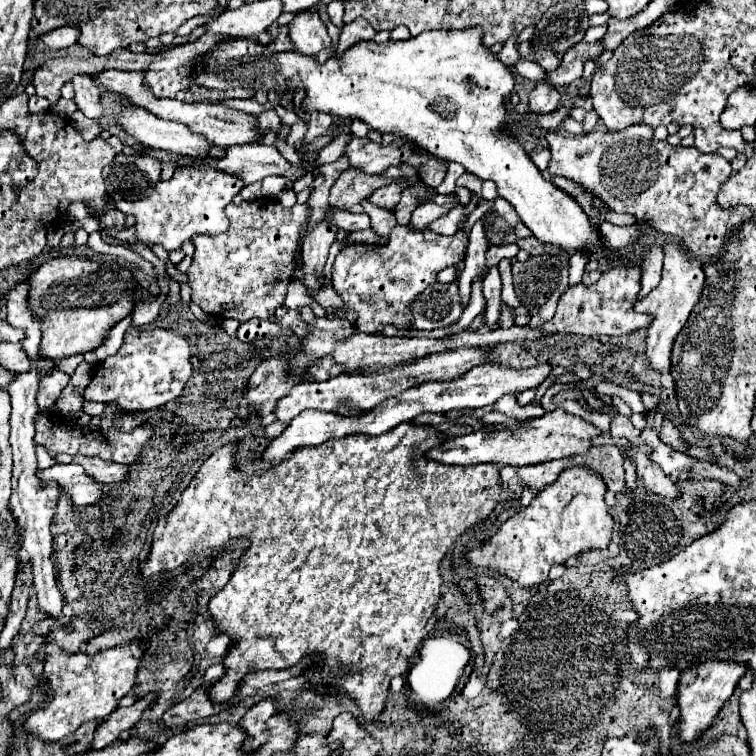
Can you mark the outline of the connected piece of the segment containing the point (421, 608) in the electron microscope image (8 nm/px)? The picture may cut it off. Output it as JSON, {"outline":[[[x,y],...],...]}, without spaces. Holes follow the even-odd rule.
{"outline":[[[404,422],[404,426],[396,426],[396,430],[390,430],[388,434],[382,436],[366,436],[366,434],[348,434],[344,438],[332,438],[320,446],[306,446],[300,448],[296,452],[292,452],[292,456],[286,462],[280,462],[276,466],[272,466],[266,472],[260,474],[246,474],[242,470],[236,468],[234,462],[234,454],[236,454],[236,444],[226,444],[222,448],[218,448],[196,472],[196,476],[192,478],[192,482],[188,484],[188,488],[182,492],[180,502],[176,504],[176,508],[162,516],[156,524],[154,530],[154,542],[152,542],[152,552],[150,558],[146,562],[142,562],[140,570],[142,576],[152,576],[164,570],[174,570],[176,566],[184,564],[192,554],[198,554],[202,550],[212,550],[212,548],[228,548],[236,538],[252,538],[252,546],[246,550],[246,554],[240,558],[234,574],[230,576],[230,582],[226,584],[224,590],[220,590],[208,604],[208,610],[216,622],[216,626],[220,628],[220,632],[228,634],[234,640],[234,648],[226,654],[224,658],[224,666],[226,666],[226,676],[220,678],[212,688],[210,688],[210,698],[212,702],[226,702],[232,700],[232,696],[238,690],[240,680],[248,674],[248,672],[258,672],[258,670],[268,670],[268,668],[290,668],[294,664],[298,664],[302,658],[312,656],[312,654],[322,654],[322,668],[308,668],[304,672],[306,678],[310,678],[312,686],[318,690],[318,694],[346,694],[350,698],[354,698],[364,714],[366,720],[376,718],[382,708],[384,708],[384,700],[388,698],[388,690],[390,690],[390,680],[394,676],[406,674],[410,668],[410,660],[412,656],[418,652],[422,640],[428,636],[428,632],[434,628],[436,624],[436,604],[440,600],[440,586],[442,586],[442,576],[438,572],[440,562],[444,558],[444,554],[448,552],[448,548],[456,542],[456,538],[460,534],[464,534],[472,524],[476,526],[478,522],[482,522],[484,518],[488,518],[488,514],[496,508],[496,504],[502,500],[502,484],[500,484],[500,468],[496,464],[480,464],[480,466],[446,466],[434,460],[426,458],[426,452],[436,448],[438,444],[442,444],[442,436],[434,426],[420,426],[414,422]],[[316,678],[322,678],[320,682],[316,682]]]}

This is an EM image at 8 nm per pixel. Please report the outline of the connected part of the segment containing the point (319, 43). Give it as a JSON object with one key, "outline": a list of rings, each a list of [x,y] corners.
{"outline":[[[300,12],[290,22],[288,30],[290,30],[290,38],[292,38],[296,50],[306,56],[314,56],[332,44],[332,38],[328,36],[326,26],[318,14]]]}

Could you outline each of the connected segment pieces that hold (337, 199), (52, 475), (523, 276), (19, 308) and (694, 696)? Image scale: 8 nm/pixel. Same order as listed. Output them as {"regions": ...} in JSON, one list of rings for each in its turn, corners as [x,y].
{"regions":[[[[348,168],[340,174],[340,178],[330,190],[330,206],[348,210],[364,198],[368,198],[372,192],[376,192],[378,186],[388,186],[392,182],[394,178],[388,176],[368,176],[362,170]]],[[[56,464],[48,470],[40,470],[38,478],[44,482],[58,482],[58,486],[70,492],[72,502],[78,506],[90,506],[102,500],[102,486],[90,478],[78,464]]],[[[548,246],[542,254],[530,256],[526,262],[516,262],[512,266],[512,278],[514,278],[514,290],[522,306],[532,314],[530,326],[538,328],[544,322],[552,320],[560,296],[568,288],[568,268],[570,268],[570,252],[564,252],[556,246]]],[[[28,282],[12,284],[6,292],[6,308],[8,308],[8,324],[14,328],[22,328],[26,332],[24,350],[28,350],[28,356],[32,362],[38,358],[38,344],[40,344],[40,320],[32,314],[28,306],[30,286]]],[[[706,660],[702,664],[690,666],[682,672],[678,682],[678,704],[680,704],[680,730],[678,736],[686,742],[692,742],[702,730],[714,722],[722,704],[734,694],[738,680],[746,674],[746,666],[740,662],[722,662],[722,660]]]]}

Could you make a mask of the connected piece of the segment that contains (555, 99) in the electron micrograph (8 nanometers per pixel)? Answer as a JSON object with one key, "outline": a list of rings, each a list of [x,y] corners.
{"outline":[[[540,82],[536,84],[536,88],[530,92],[530,110],[536,114],[550,114],[558,108],[560,102],[560,94],[554,86]]]}

